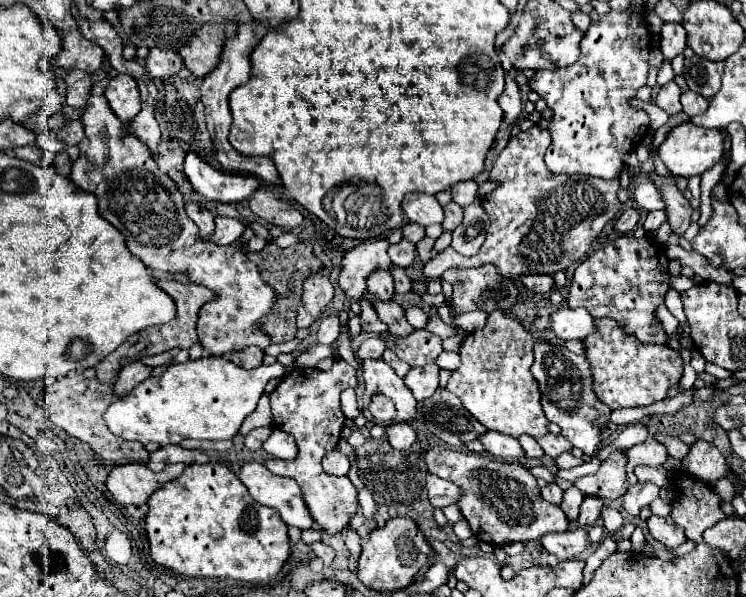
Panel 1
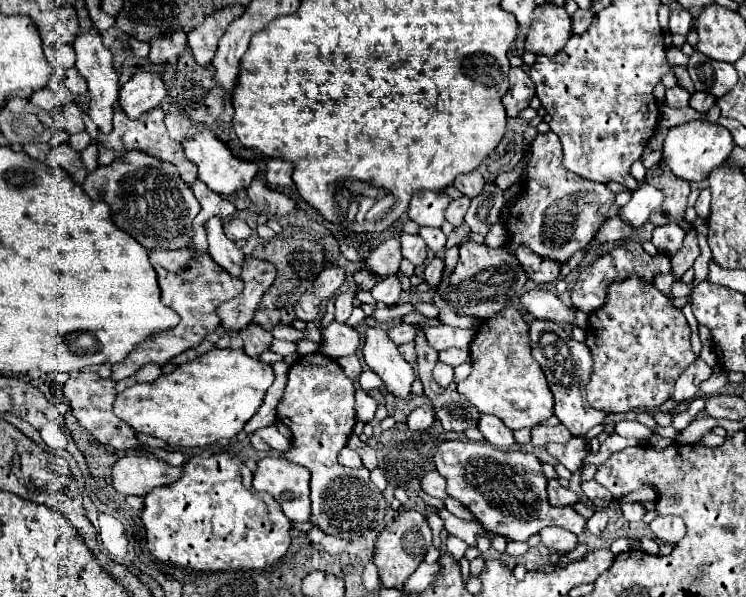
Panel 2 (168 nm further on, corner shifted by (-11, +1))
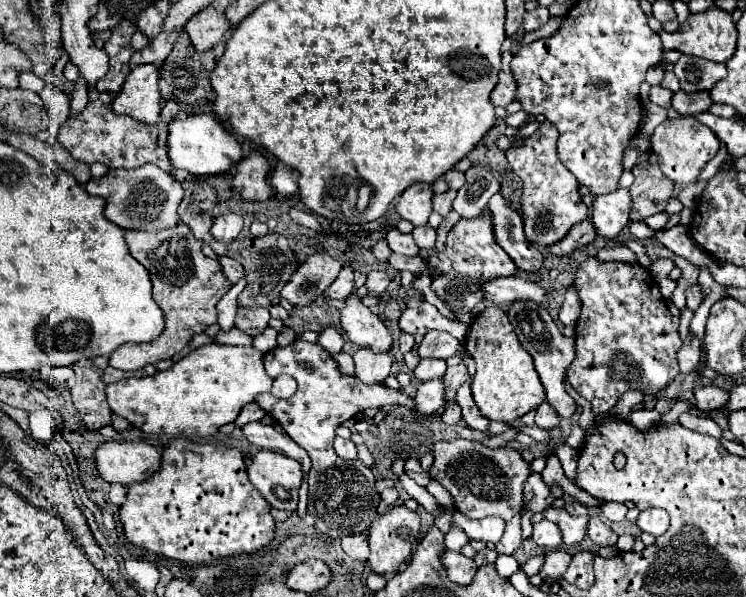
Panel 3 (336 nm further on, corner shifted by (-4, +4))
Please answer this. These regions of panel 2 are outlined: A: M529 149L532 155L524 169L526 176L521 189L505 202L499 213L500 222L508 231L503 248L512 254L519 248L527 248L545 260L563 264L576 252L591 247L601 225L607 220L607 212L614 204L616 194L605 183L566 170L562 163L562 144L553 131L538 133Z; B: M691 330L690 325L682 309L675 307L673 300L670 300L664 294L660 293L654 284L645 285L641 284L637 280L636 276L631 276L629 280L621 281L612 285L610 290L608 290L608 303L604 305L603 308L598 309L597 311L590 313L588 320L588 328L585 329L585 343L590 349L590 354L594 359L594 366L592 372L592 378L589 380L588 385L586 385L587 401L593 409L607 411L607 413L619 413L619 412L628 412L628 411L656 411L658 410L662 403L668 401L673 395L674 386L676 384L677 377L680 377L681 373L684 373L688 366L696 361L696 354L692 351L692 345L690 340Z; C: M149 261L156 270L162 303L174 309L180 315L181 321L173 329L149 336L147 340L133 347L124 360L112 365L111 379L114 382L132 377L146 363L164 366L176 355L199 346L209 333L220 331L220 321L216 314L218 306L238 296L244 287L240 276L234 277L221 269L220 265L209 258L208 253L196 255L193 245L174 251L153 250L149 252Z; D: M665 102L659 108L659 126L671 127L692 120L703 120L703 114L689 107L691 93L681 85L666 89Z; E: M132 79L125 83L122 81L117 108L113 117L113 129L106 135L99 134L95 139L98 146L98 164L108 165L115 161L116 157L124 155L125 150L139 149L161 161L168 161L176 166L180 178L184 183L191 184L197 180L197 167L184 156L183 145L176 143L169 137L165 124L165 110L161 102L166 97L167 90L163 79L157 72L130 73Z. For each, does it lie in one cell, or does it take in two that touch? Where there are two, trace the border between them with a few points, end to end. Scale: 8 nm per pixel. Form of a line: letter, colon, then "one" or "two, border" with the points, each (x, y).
A: one
B: one
C: one
D: two, border (664, 104), (674, 108), (689, 107)
E: two, border (118, 106), (132, 119), (137, 118), (154, 106), (160, 106)

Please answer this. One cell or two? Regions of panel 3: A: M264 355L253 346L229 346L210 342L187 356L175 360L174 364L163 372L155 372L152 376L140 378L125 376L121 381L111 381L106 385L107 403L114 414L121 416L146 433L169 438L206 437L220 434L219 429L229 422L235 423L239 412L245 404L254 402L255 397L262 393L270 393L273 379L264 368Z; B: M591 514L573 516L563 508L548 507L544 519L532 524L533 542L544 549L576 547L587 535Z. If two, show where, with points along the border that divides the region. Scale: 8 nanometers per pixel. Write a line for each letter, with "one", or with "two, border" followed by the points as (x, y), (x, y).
A: one
B: two, border (544, 519), (552, 521), (557, 526), (564, 545)

